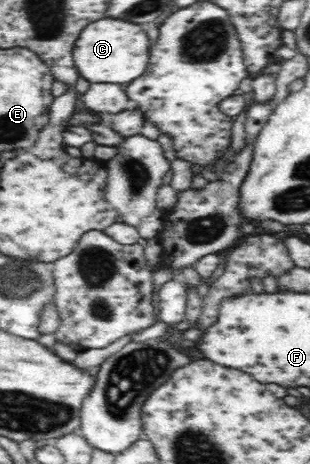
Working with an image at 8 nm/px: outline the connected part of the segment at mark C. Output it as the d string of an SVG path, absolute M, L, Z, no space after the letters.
M110 16L93 21L78 36L73 52L75 68L88 81L128 85L146 73L150 60L150 39L142 25Z

